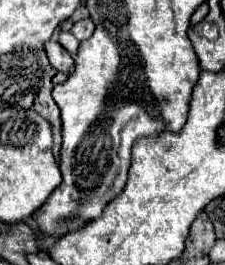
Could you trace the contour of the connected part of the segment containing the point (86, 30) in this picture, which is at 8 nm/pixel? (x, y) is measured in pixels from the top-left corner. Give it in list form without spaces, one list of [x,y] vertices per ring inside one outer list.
[[[86,17],[86,19],[78,21],[78,23],[74,23],[74,27],[72,27],[70,33],[72,33],[78,41],[86,41],[86,39],[90,39],[92,33],[94,33],[94,21],[92,21],[90,17]]]

